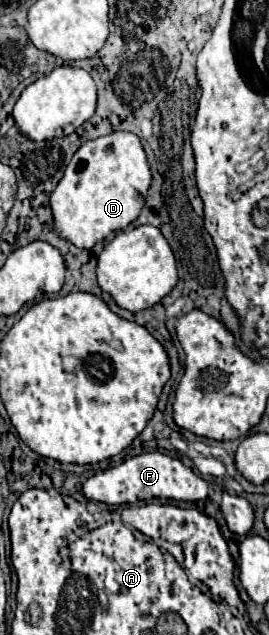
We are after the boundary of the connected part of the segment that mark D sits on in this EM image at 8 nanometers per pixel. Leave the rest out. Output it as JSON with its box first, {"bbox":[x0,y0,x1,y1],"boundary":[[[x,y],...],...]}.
{"bbox":[50,132,150,250],"boundary":[[[112,132],[86,142],[72,156],[62,180],[50,196],[54,228],[76,248],[90,250],[108,234],[124,230],[144,208],[150,188],[150,166],[144,148],[132,132]]]}

